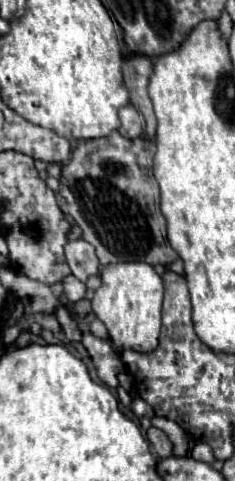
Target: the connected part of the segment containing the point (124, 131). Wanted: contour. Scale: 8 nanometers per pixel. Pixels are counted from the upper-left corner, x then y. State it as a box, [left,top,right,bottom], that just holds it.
[119,105,145,137]

